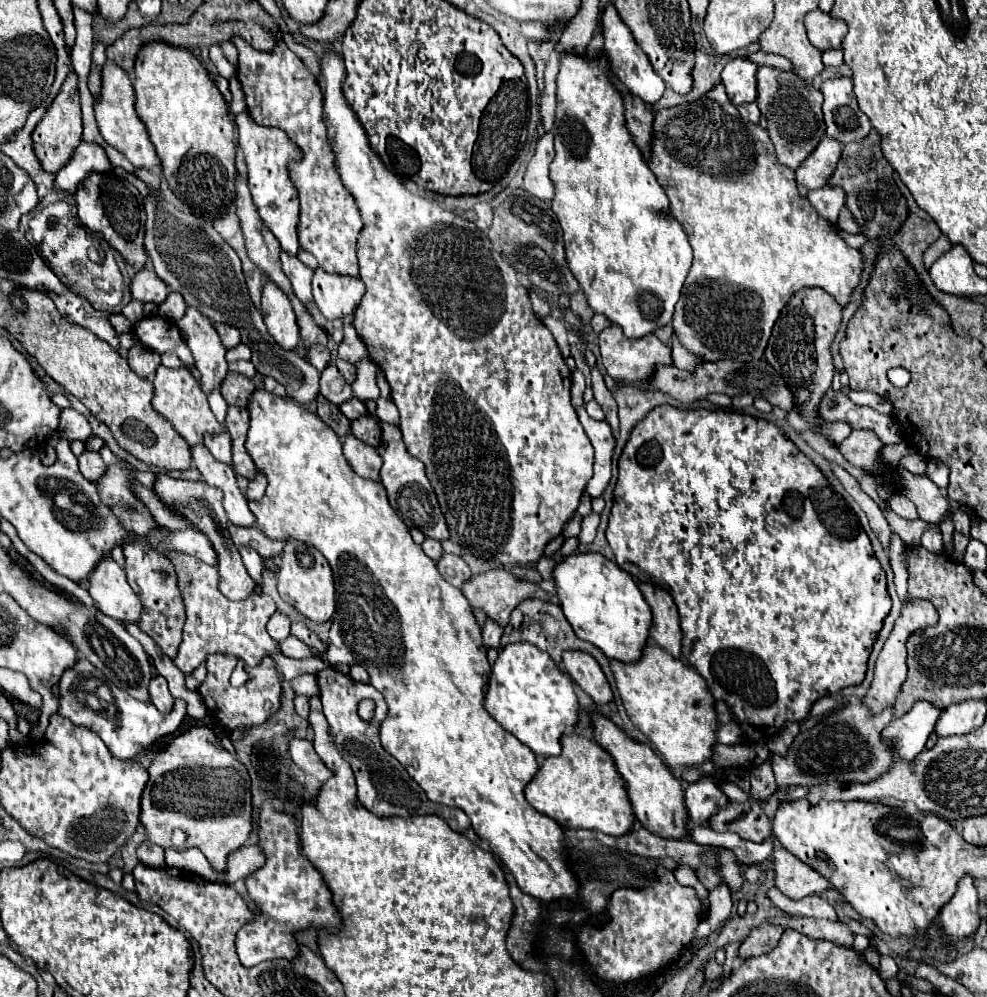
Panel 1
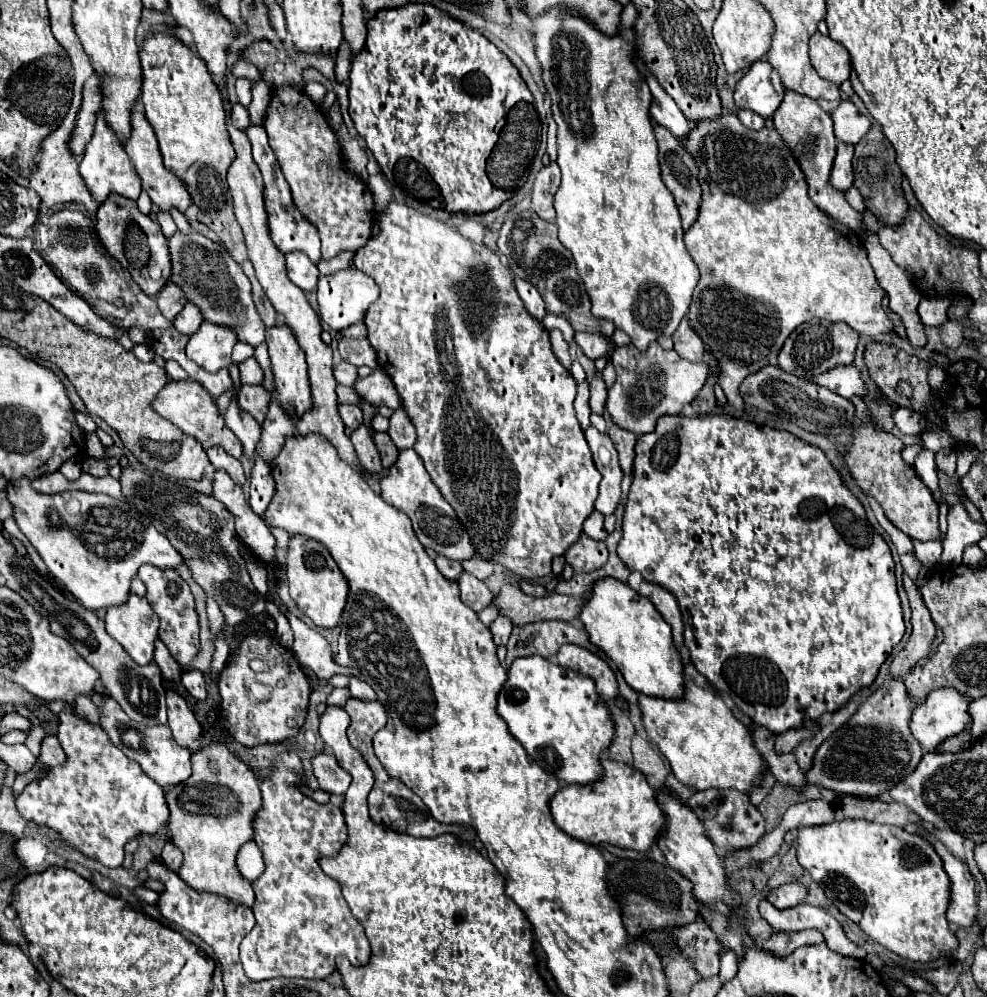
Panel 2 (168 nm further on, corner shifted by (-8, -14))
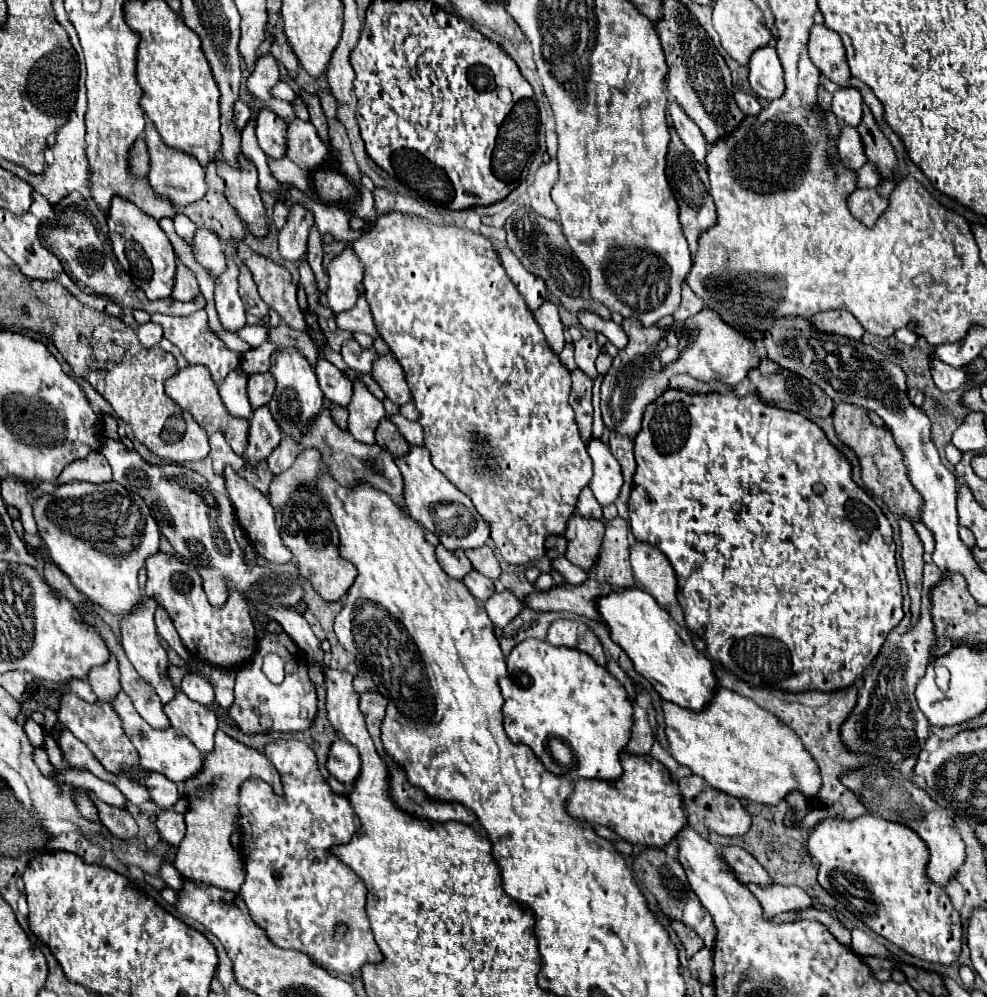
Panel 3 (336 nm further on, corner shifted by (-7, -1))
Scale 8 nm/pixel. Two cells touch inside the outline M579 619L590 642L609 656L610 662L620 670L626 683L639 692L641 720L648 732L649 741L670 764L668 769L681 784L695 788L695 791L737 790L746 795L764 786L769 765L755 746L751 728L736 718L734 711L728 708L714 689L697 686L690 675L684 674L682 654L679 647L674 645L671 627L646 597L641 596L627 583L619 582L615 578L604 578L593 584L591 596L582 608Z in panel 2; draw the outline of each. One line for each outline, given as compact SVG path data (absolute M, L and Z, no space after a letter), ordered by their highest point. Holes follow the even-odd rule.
M604 578L593 584L591 596L582 608L579 619L589 635L590 642L599 646L609 656L610 662L615 664L626 683L636 692L664 700L679 700L684 697L685 674L682 654L679 647L674 645L671 627L646 597L641 596L627 583L619 582L615 578Z
M685 675L682 699L664 700L639 694L641 720L651 745L670 764L671 774L685 787L695 788L695 791L737 790L750 795L752 790L764 786L768 762L756 748L751 728L738 720L715 692L697 686L690 675Z

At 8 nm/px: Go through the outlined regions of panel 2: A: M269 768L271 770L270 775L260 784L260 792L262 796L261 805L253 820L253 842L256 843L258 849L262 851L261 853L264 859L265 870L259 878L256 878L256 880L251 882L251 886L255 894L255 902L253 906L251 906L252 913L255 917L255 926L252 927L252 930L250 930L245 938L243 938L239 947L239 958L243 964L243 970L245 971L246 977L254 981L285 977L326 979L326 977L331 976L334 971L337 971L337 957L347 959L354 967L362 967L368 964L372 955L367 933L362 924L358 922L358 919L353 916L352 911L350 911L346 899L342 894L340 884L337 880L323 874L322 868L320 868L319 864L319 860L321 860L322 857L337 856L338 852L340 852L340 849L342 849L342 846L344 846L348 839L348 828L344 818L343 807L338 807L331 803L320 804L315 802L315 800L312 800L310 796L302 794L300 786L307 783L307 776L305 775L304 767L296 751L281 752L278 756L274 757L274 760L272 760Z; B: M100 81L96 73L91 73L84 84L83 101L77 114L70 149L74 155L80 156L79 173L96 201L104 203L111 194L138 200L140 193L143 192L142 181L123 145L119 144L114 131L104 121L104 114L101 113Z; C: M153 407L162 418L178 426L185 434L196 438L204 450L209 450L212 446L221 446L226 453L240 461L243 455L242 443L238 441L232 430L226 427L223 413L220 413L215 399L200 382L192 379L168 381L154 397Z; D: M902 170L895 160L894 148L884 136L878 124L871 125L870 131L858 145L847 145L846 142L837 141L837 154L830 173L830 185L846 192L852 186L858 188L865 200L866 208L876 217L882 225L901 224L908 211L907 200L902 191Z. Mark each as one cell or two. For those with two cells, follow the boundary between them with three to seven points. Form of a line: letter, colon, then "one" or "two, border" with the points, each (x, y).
A: one
B: two, border (100, 112), (97, 115), (91, 137), (81, 156)
C: one
D: two, border (855, 145), (852, 154), (853, 185)

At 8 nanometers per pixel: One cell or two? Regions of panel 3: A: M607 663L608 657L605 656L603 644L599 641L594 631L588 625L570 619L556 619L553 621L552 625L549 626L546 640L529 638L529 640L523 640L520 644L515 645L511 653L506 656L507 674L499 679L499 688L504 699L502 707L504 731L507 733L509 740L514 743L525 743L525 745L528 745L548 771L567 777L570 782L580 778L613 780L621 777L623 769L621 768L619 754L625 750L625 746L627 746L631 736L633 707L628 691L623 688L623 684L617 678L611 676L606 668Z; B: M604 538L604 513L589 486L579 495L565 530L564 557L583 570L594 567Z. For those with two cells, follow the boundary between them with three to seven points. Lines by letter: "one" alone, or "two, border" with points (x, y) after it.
A: two, border (545, 640), (554, 646), (567, 646), (586, 652), (599, 665), (605, 667)
B: two, border (575, 512), (579, 512), (588, 518), (603, 520)

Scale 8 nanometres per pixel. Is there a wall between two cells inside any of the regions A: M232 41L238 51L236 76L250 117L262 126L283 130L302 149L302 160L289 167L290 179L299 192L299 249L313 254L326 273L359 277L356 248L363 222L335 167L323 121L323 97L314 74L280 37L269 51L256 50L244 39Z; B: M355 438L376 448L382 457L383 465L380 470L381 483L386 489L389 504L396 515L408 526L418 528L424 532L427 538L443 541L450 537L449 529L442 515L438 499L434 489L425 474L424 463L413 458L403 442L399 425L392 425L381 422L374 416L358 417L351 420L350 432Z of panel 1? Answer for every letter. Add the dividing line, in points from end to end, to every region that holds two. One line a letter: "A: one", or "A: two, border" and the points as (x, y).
A: one
B: two, border (377, 419), (381, 432), (377, 448)

